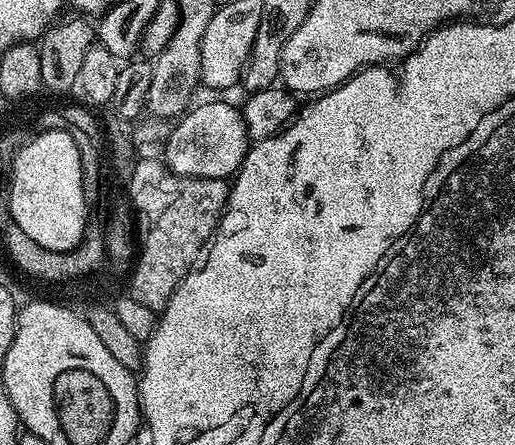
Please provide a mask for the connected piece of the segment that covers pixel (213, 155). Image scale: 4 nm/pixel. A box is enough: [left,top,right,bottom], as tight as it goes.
[162,101,249,179]

